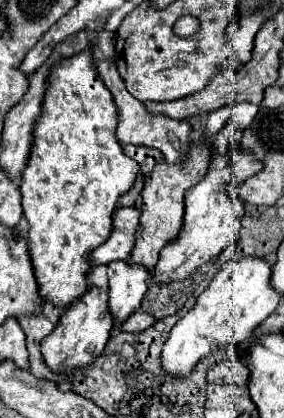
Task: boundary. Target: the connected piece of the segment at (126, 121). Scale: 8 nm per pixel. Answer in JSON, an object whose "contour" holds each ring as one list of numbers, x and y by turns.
{"contour":[[96,60,96,70,100,80,104,82,104,86,112,92,114,104,118,108,118,140,124,144,136,144,136,146,148,146,148,148,156,148,164,154,164,158,172,164,182,164,188,158,190,152,190,134,192,134,192,126,188,124,188,120,168,120,166,116,148,116,148,112,144,112,144,104,138,102,126,88,124,82,118,74,116,62,112,60]]}

